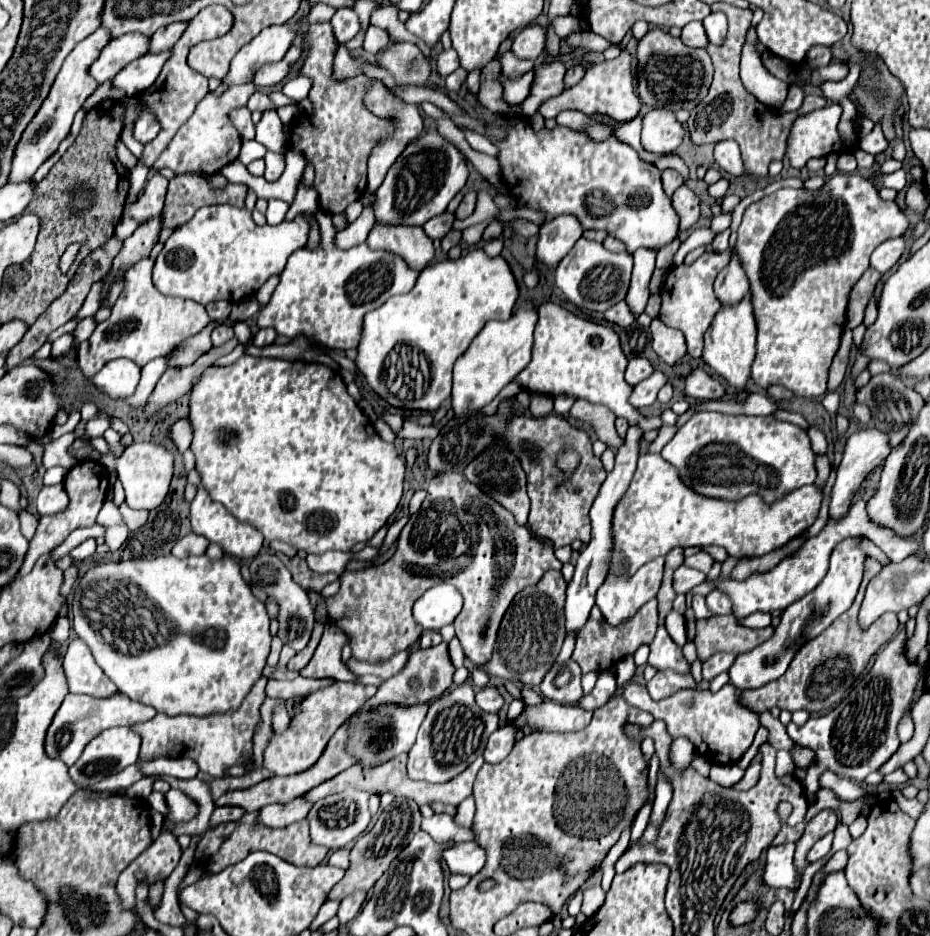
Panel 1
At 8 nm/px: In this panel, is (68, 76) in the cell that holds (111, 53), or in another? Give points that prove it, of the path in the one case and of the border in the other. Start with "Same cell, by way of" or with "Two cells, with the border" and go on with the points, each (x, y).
Two cells, with the border (99, 85), (88, 74), (88, 68), (96, 60), (97, 55), (100, 55), (101, 49), (108, 44), (111, 37)

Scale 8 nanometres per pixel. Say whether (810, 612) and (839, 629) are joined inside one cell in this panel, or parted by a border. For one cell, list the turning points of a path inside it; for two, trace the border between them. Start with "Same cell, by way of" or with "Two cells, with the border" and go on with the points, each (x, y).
Two cells, with the border (771, 682), (786, 673), (798, 648), (801, 648), (808, 640), (819, 636), (836, 618), (839, 618), (850, 609), (863, 578), (863, 565), (867, 556)

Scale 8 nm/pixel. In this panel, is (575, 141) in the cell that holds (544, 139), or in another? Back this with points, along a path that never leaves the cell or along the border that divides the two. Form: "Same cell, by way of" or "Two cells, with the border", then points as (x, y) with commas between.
Same cell, by way of (560, 143)

